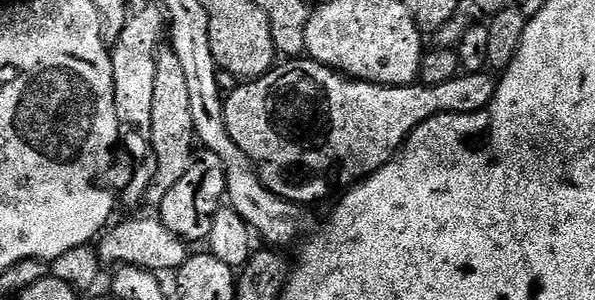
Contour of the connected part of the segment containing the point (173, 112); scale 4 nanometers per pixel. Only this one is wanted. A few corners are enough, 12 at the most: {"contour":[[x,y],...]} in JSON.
{"contour":[[161,48],[154,71],[147,200],[186,175],[197,144],[178,55]]}

